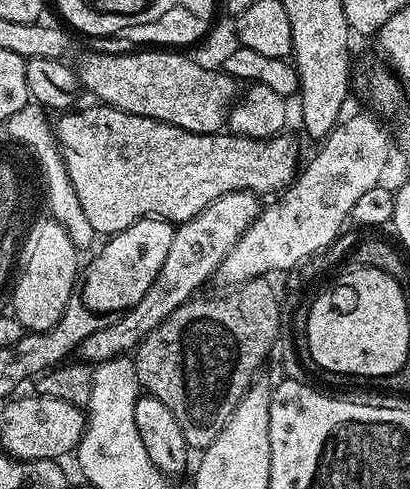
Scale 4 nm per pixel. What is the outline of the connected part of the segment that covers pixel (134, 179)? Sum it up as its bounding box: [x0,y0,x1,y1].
[55,105,299,237]

